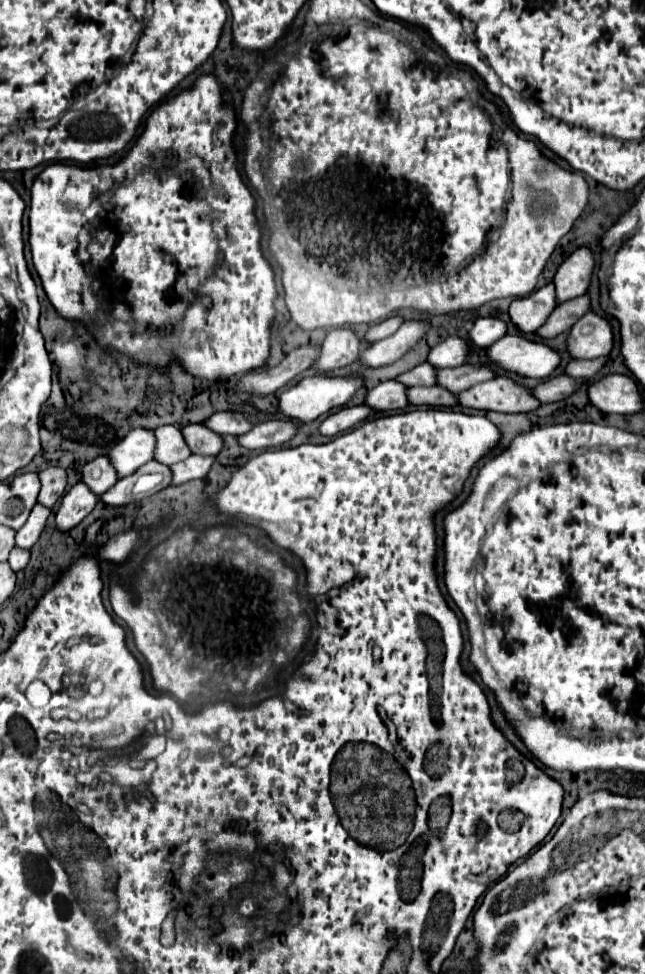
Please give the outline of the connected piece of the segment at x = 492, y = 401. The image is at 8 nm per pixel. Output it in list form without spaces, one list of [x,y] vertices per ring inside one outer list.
[[[506,375],[480,383],[472,389],[466,389],[464,393],[460,393],[458,403],[468,409],[500,411],[500,413],[526,413],[536,411],[542,405],[532,395],[530,387],[524,387]]]

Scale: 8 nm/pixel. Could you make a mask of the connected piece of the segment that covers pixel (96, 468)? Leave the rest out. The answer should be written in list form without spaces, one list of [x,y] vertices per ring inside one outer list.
[[[96,457],[96,461],[90,461],[82,469],[82,481],[98,495],[106,493],[110,487],[116,485],[118,473],[112,467],[108,457]]]

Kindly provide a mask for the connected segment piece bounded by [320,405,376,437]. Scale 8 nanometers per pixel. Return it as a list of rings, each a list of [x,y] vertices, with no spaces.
[[[356,405],[356,407],[342,407],[340,411],[328,415],[322,425],[320,425],[320,433],[326,437],[336,437],[352,427],[356,427],[358,423],[366,421],[368,417],[372,417],[376,411],[368,405]]]

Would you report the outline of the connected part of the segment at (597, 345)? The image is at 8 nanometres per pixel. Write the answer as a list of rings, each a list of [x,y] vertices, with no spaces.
[[[594,311],[580,317],[568,337],[568,351],[574,359],[594,359],[608,355],[614,345],[614,329],[610,321]]]

